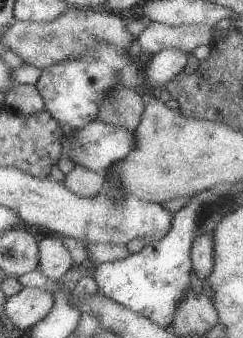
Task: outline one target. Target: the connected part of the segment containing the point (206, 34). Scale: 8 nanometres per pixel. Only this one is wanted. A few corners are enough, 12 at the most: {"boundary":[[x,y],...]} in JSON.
{"boundary":[[152,21],[135,39],[150,57],[164,48],[209,47],[212,28]]}

